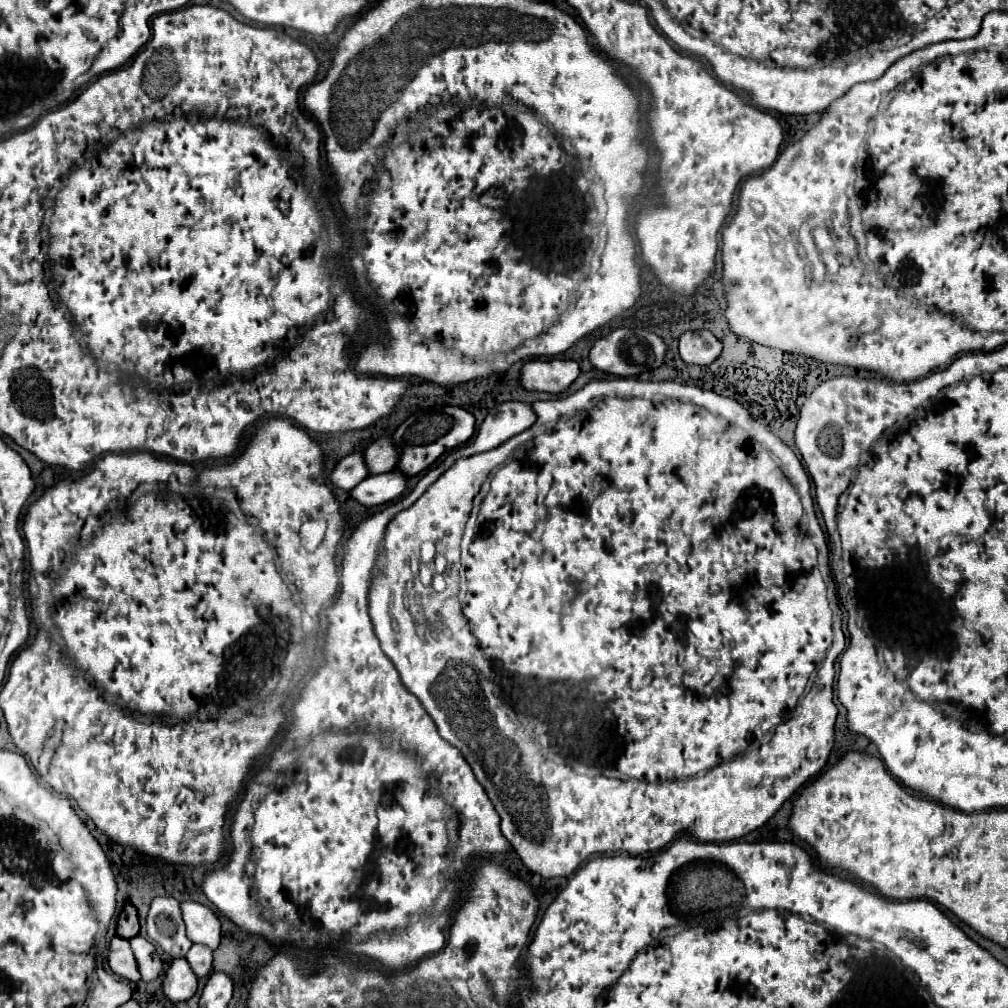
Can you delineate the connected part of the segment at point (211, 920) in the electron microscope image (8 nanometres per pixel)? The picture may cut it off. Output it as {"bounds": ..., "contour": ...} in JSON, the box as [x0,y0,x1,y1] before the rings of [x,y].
{"bounds":[182,901,222,949],"contour":[[[184,901],[182,917],[186,923],[186,935],[194,943],[208,945],[210,949],[216,949],[220,945],[220,927],[222,925],[210,907],[194,903],[194,901]]]}

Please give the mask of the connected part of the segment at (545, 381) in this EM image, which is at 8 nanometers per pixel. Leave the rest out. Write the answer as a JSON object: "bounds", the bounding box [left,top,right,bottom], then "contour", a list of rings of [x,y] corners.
{"bounds":[520,361,580,393],"contour":[[[530,361],[522,367],[520,383],[528,391],[564,393],[580,375],[580,365],[576,361]]]}

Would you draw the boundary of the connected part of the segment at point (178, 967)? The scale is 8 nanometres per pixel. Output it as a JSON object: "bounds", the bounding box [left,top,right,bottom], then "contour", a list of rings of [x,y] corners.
{"bounds":[164,959,198,1001],"contour":[[[174,959],[172,965],[166,971],[164,977],[164,995],[168,995],[170,1001],[188,1001],[198,987],[198,977],[188,967],[186,959]]]}

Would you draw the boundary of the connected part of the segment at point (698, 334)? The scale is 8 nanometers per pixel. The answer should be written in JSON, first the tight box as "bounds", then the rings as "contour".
{"bounds":[680,329,722,365],"contour":[[[708,329],[686,331],[680,337],[680,357],[692,365],[710,365],[722,353],[722,341]]]}

